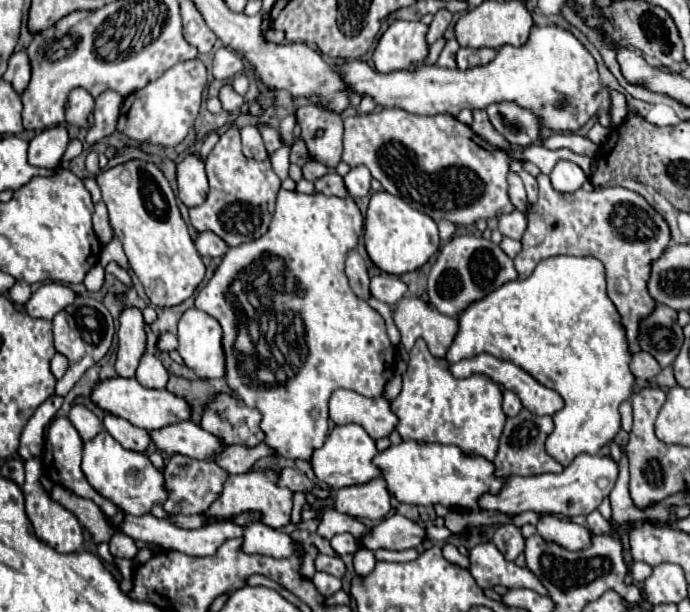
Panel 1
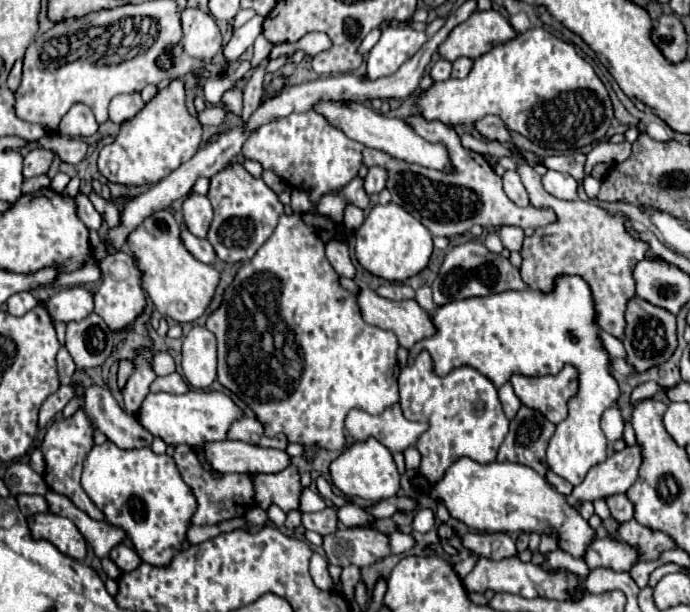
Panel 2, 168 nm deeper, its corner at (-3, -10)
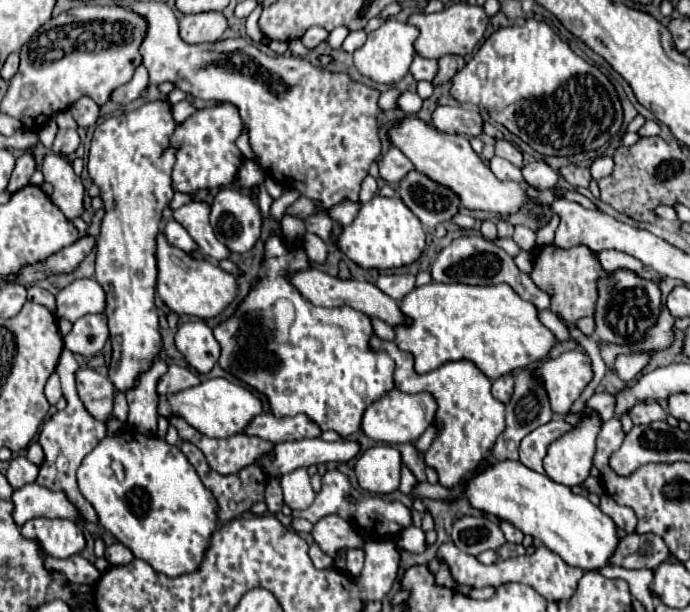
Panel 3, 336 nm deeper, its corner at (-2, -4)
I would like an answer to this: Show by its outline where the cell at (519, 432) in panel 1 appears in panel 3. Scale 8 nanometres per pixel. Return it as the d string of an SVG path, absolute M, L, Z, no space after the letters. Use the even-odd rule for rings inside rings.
M530 368L522 370L516 376L512 400L506 404L506 430L498 436L498 440L494 444L494 450L492 450L494 460L518 460L518 448L520 448L524 434L530 434L532 430L542 426L544 422L550 422L552 418L554 418L554 414L550 410L550 402L546 398L546 392L542 390L542 384L532 376Z

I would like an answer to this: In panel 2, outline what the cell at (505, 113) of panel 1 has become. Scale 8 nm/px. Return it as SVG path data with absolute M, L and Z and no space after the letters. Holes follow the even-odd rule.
M485 116L473 124L473 130L481 134L485 140L499 140L509 142L509 130L505 128L503 120L497 116Z

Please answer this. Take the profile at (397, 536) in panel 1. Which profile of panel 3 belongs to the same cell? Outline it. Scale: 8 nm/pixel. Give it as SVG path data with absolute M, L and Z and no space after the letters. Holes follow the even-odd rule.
M324 516L322 520L318 520L314 524L312 536L314 536L316 544L322 548L322 552L332 558L336 558L348 550L364 548L364 542L366 542L364 536L360 534L360 530L356 530L356 526L352 526L352 522L348 522L346 518L340 518L340 516Z

